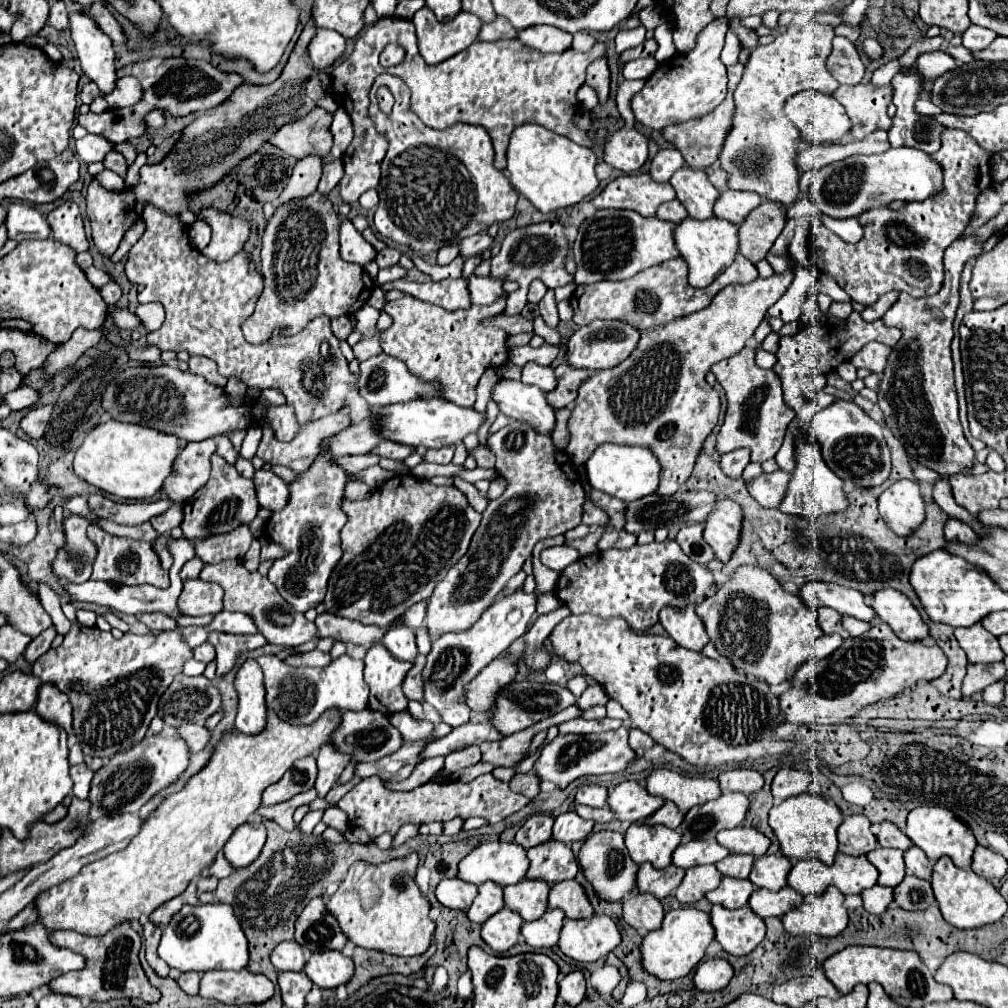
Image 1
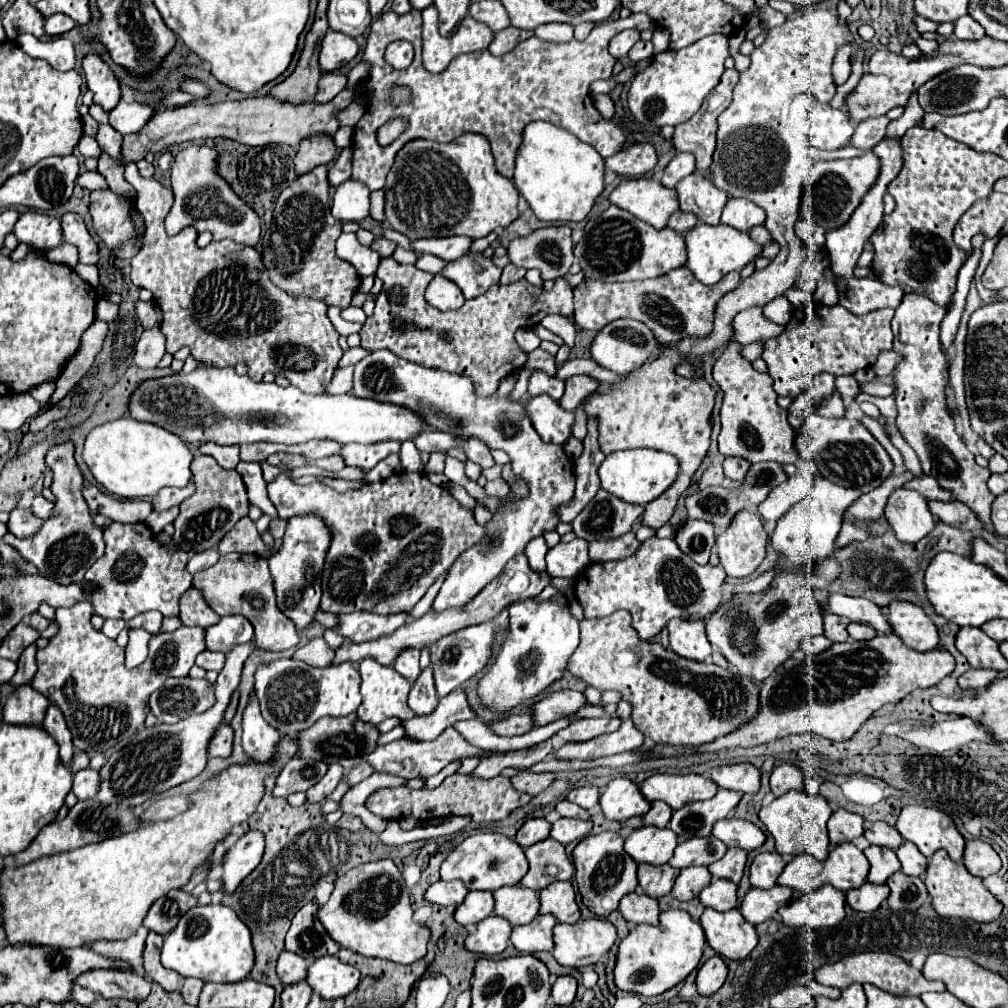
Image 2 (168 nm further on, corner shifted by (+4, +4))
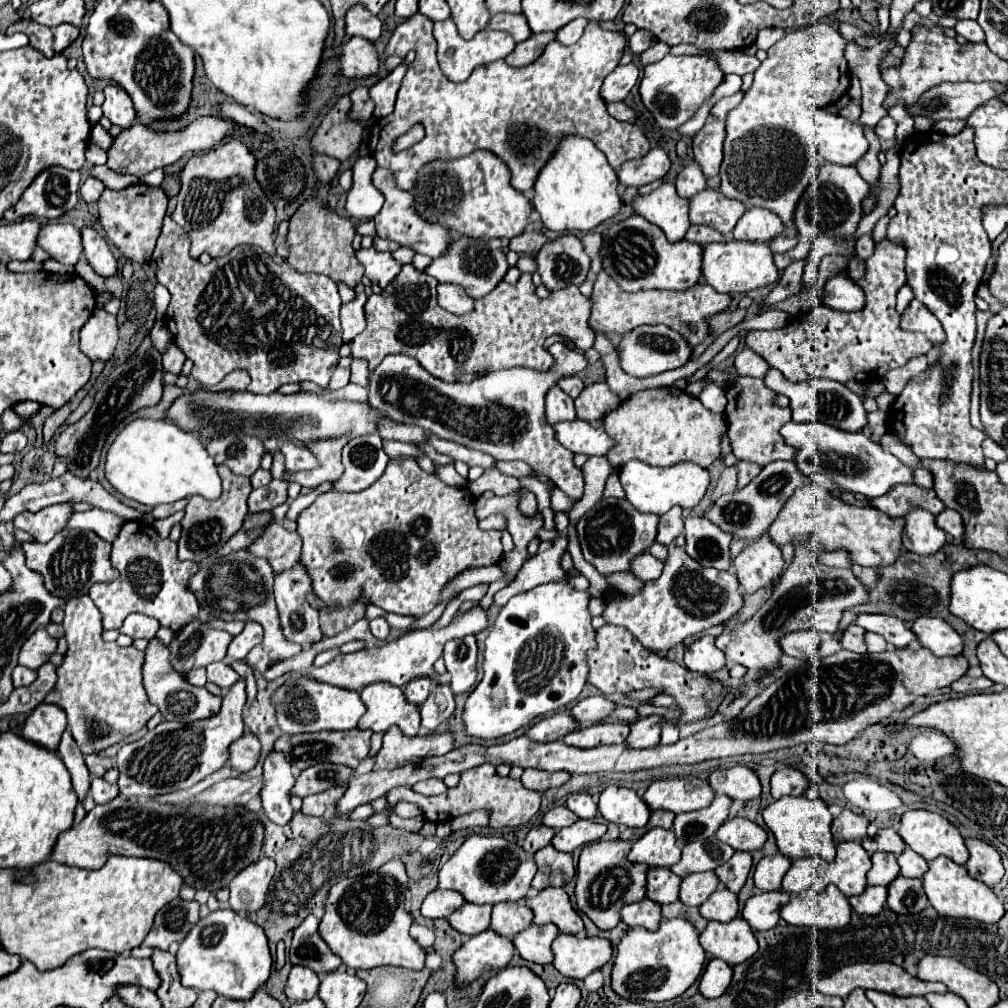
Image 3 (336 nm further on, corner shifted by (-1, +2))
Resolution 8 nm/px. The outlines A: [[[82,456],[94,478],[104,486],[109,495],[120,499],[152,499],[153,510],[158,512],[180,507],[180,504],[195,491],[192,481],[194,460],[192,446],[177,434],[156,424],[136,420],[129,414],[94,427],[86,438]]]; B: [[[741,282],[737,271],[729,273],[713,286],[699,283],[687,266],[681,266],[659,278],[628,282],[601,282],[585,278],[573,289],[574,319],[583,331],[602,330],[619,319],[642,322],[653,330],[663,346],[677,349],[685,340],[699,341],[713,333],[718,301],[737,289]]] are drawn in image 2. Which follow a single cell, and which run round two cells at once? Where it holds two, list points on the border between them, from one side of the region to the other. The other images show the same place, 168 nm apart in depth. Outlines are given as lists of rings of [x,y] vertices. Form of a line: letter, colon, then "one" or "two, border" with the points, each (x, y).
A: two, border (191, 481), (183, 487), (167, 486), (161, 488), (151, 498)
B: one

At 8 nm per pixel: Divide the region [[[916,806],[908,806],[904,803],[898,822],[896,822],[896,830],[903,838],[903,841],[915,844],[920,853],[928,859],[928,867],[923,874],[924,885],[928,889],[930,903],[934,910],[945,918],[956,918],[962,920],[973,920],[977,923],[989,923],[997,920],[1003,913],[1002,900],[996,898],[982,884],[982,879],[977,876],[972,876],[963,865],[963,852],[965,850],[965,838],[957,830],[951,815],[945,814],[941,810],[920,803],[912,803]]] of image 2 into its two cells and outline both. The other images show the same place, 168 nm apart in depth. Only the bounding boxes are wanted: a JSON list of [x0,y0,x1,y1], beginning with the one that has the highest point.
[[896,803,965,863],[923,849,1003,923]]

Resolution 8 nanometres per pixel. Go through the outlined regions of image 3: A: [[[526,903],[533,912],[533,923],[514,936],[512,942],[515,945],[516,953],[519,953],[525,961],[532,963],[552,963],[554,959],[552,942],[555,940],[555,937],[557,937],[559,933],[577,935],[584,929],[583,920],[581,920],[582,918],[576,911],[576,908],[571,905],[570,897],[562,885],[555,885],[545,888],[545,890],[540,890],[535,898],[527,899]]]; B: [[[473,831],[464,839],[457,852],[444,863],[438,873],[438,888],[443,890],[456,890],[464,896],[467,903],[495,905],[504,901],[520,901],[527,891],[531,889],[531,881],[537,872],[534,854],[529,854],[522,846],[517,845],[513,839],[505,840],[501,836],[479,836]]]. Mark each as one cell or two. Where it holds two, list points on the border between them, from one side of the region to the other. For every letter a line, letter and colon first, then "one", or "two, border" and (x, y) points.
A: two, border (533, 923), (544, 924), (552, 922), (560, 932)
B: one

